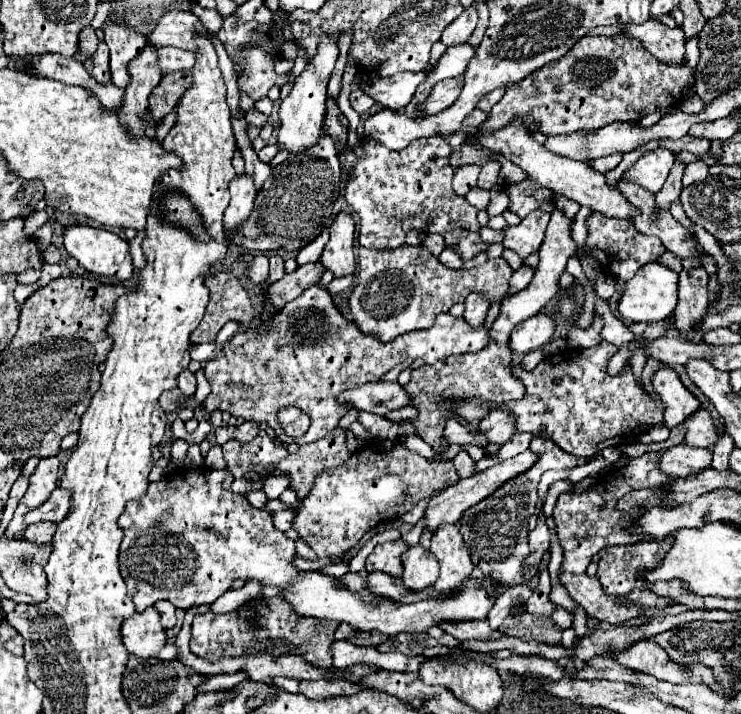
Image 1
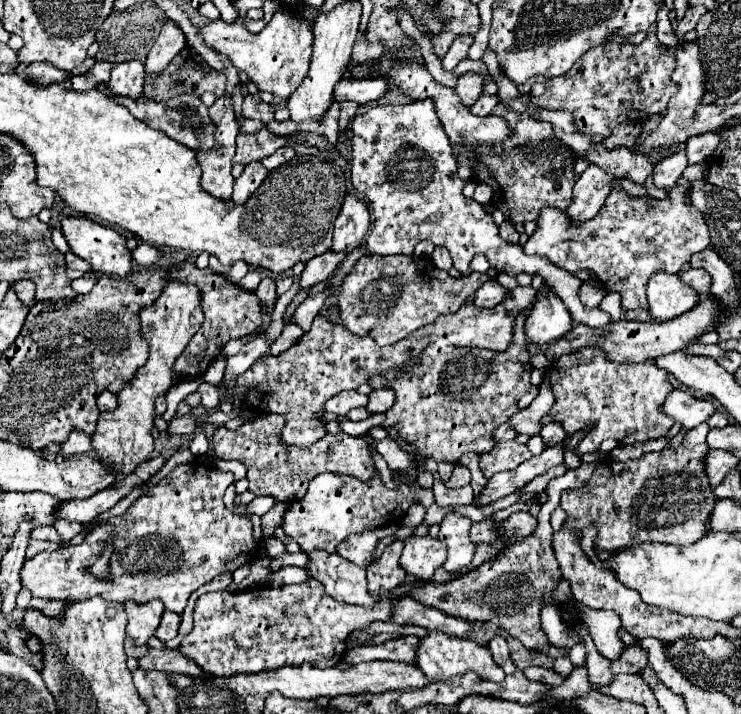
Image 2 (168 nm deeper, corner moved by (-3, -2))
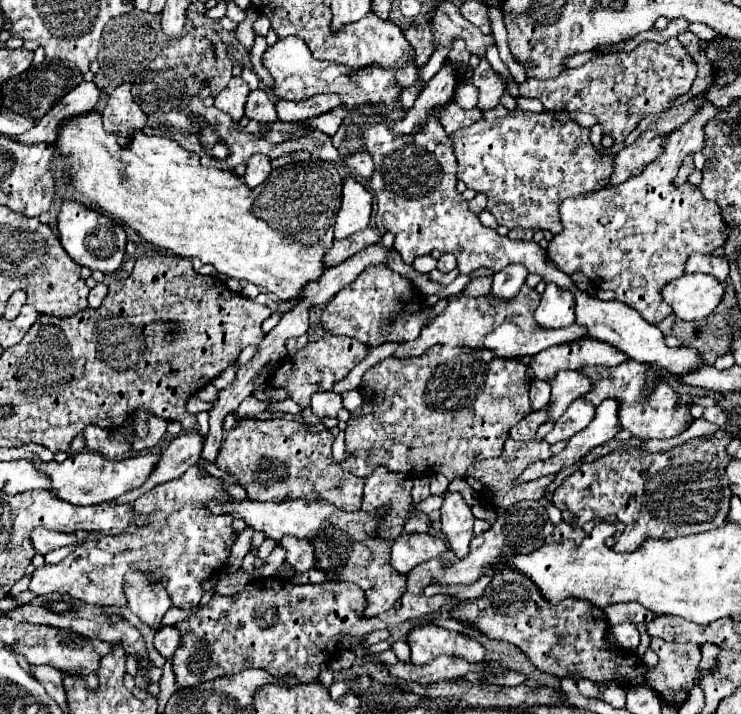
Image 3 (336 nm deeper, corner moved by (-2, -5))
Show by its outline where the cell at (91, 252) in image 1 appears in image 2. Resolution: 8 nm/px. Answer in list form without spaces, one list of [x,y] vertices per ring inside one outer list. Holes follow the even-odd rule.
[[[65,217],[61,221],[61,231],[63,231],[71,251],[77,257],[89,261],[93,271],[105,273],[105,275],[119,275],[119,277],[131,273],[131,265],[133,265],[131,251],[125,245],[125,237],[121,233],[117,233],[115,229],[99,225],[87,217]]]

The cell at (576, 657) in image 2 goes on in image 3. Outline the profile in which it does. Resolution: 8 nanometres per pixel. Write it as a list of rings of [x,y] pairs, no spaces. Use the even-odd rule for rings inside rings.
[[[578,678],[578,690],[588,698],[598,698],[598,686],[588,678]]]

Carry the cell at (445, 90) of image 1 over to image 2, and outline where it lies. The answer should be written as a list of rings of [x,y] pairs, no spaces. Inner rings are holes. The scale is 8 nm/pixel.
[[[467,73],[467,75],[461,75],[459,77],[459,83],[455,87],[457,95],[463,99],[463,105],[471,107],[483,93],[483,85],[485,85],[485,77],[481,73]]]

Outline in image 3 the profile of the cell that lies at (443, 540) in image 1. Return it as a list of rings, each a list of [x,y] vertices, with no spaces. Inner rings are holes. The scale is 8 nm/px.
[[[446,492],[440,512],[442,512],[442,534],[446,536],[450,550],[454,550],[458,558],[466,558],[474,524],[474,514],[470,506],[458,492],[456,494]]]

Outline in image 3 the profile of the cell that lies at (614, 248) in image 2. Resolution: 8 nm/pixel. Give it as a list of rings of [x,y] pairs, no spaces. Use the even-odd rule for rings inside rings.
[[[706,92],[696,94],[692,100],[698,104],[696,112],[666,136],[662,156],[616,188],[602,188],[582,198],[566,198],[560,206],[562,232],[548,242],[548,256],[562,272],[568,276],[574,272],[586,274],[600,290],[612,290],[618,302],[638,310],[650,324],[672,312],[662,302],[660,288],[684,274],[690,254],[710,254],[724,244],[718,204],[706,200],[696,186],[672,184],[684,156],[704,148],[706,122],[722,110],[706,98]]]

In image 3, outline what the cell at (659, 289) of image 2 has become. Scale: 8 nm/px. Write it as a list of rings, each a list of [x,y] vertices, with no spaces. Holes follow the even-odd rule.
[[[684,274],[668,282],[662,290],[662,300],[670,304],[672,314],[682,320],[706,318],[722,300],[724,284],[708,274]]]

